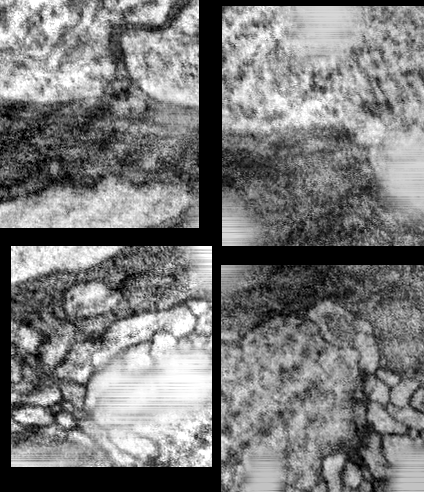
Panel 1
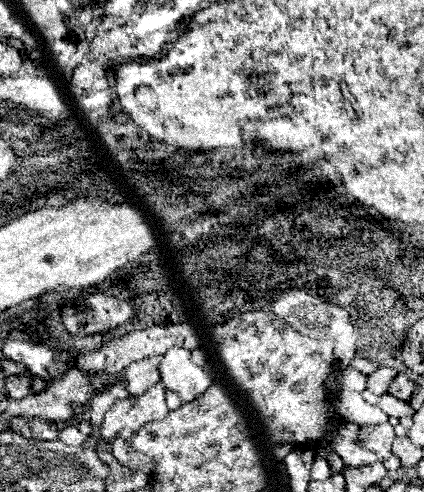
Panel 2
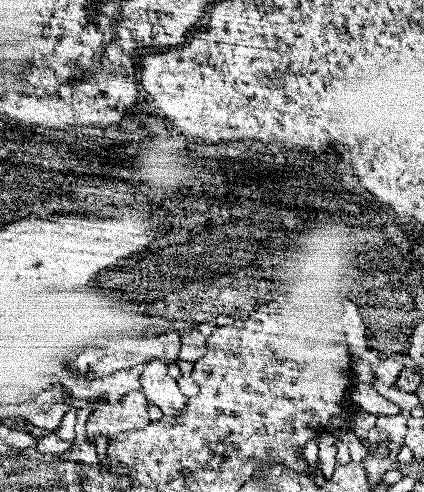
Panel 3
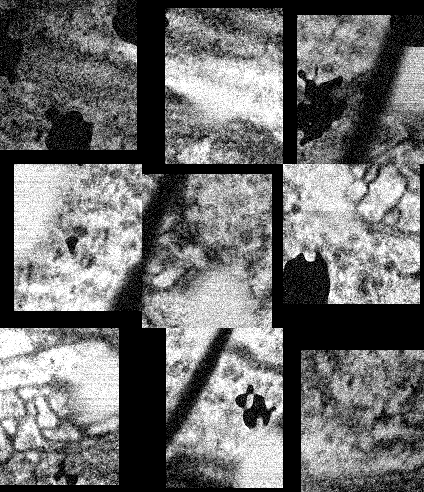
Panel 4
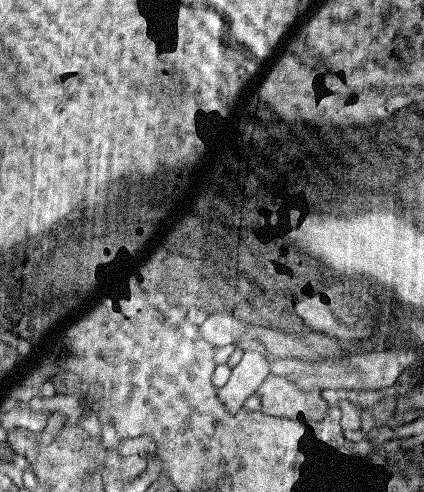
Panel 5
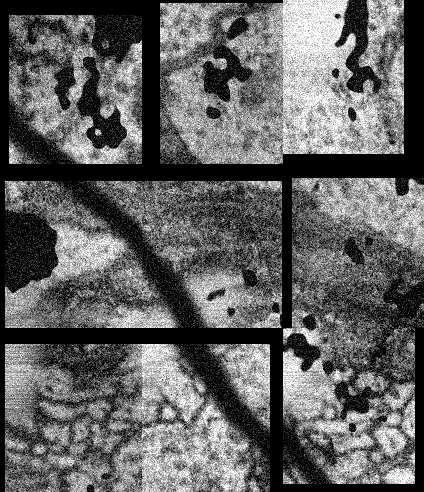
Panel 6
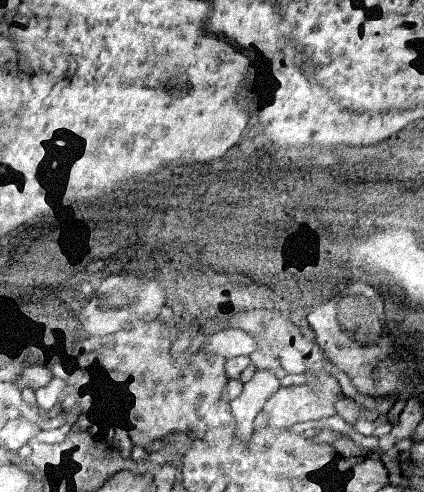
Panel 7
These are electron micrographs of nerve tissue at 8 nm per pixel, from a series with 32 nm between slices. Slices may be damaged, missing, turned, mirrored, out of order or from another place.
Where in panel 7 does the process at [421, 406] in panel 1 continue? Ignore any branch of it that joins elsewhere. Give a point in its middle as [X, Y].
[35, 377]

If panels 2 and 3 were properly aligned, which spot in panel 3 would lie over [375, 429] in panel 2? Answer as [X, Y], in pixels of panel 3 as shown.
[389, 421]

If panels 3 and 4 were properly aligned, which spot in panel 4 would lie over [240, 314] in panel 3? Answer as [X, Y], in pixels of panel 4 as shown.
[15, 124]

